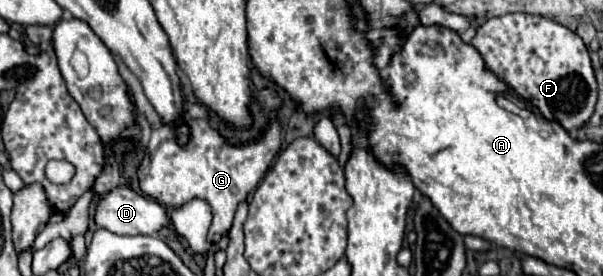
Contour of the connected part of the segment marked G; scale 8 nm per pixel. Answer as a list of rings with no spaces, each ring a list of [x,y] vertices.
[[[185,100],[185,122],[191,126],[191,140],[187,146],[179,146],[175,142],[175,134],[171,126],[161,126],[151,132],[151,148],[147,150],[141,166],[139,166],[139,184],[141,190],[161,202],[163,206],[183,206],[193,198],[201,198],[211,206],[213,222],[207,234],[207,242],[213,244],[221,236],[225,236],[233,224],[235,210],[239,202],[247,200],[249,192],[257,188],[259,180],[265,176],[273,158],[281,146],[281,124],[273,120],[265,130],[259,142],[247,146],[231,146],[227,140],[209,126],[207,108],[203,104],[189,104]]]

